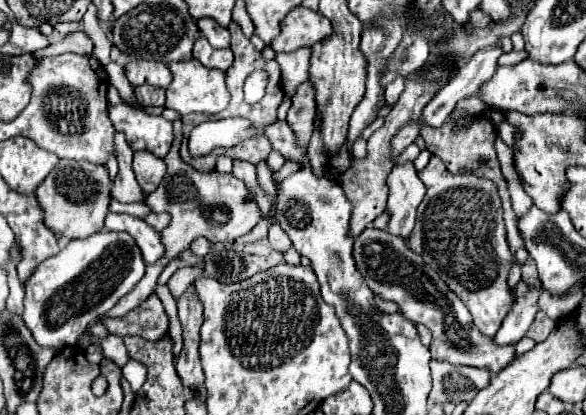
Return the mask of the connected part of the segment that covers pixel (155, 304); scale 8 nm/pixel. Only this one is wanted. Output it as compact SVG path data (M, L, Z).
M150 294L140 306L130 310L126 316L102 318L104 328L116 336L140 336L146 340L160 340L168 332L168 316L156 294Z

